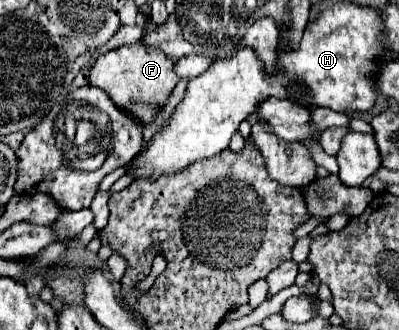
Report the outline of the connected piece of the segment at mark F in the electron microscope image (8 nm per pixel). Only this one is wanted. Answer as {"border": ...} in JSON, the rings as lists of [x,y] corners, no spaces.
{"border":[[[138,41],[100,55],[94,67],[90,69],[88,85],[106,91],[106,95],[112,99],[112,103],[116,103],[120,111],[130,115],[138,125],[142,123],[142,127],[146,127],[156,119],[156,115],[168,103],[178,83],[178,75],[174,73],[174,63],[176,61],[170,59],[160,47],[144,45],[142,41]]]}

